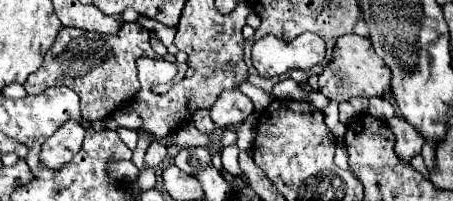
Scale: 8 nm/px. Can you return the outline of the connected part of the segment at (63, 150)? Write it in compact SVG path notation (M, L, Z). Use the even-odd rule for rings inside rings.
M66 121L44 145L40 161L46 167L60 169L64 163L68 163L82 147L84 129L76 121Z

